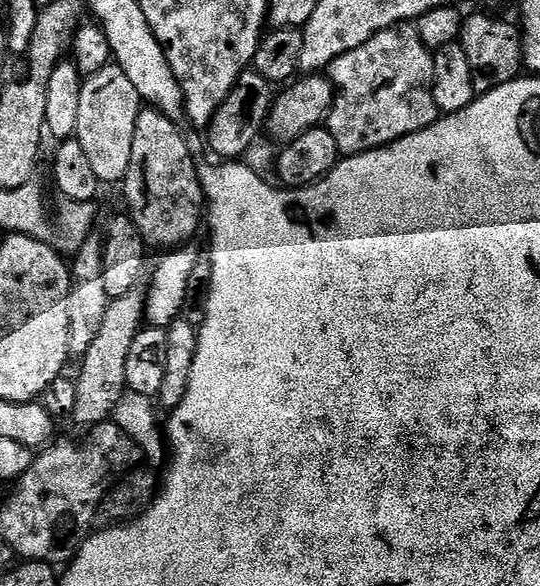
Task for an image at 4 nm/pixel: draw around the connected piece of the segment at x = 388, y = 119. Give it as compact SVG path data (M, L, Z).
M412 22L383 29L375 33L371 41L359 45L359 49L351 49L351 53L343 53L343 57L335 57L335 61L327 68L327 77L333 82L335 92L333 108L327 116L327 126L342 156L361 155L364 151L385 147L396 139L427 129L439 118L433 92L433 52L427 45L423 45Z

